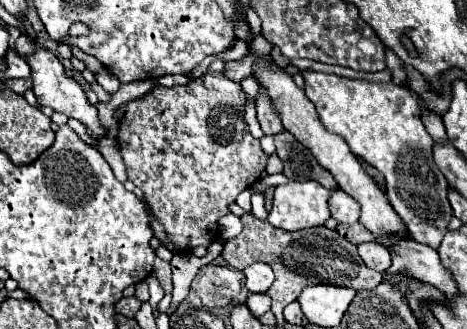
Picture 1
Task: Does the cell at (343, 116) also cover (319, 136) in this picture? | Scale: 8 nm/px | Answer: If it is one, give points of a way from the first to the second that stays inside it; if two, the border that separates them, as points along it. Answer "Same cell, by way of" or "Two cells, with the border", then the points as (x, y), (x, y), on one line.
Two cells, with the border (304, 88), (307, 97), (315, 104), (315, 109), (325, 129), (340, 135), (347, 142), (351, 153), (361, 160)

